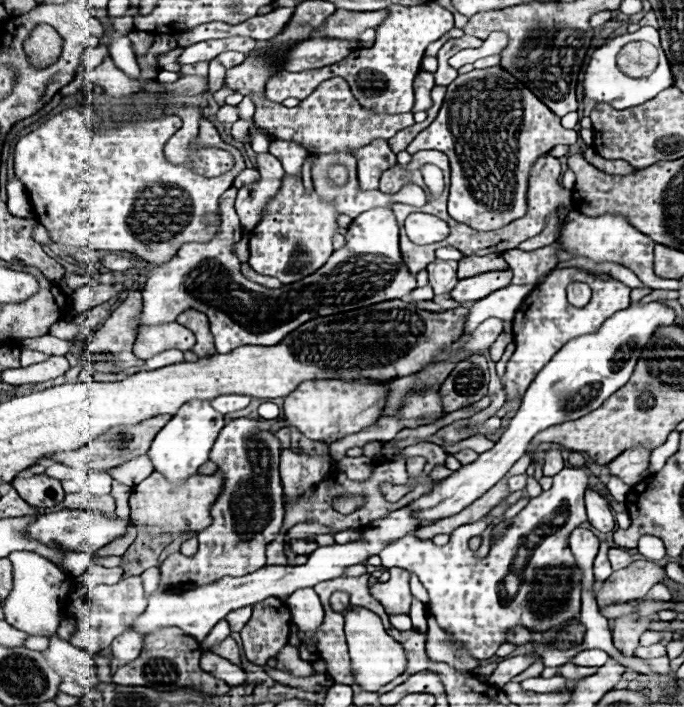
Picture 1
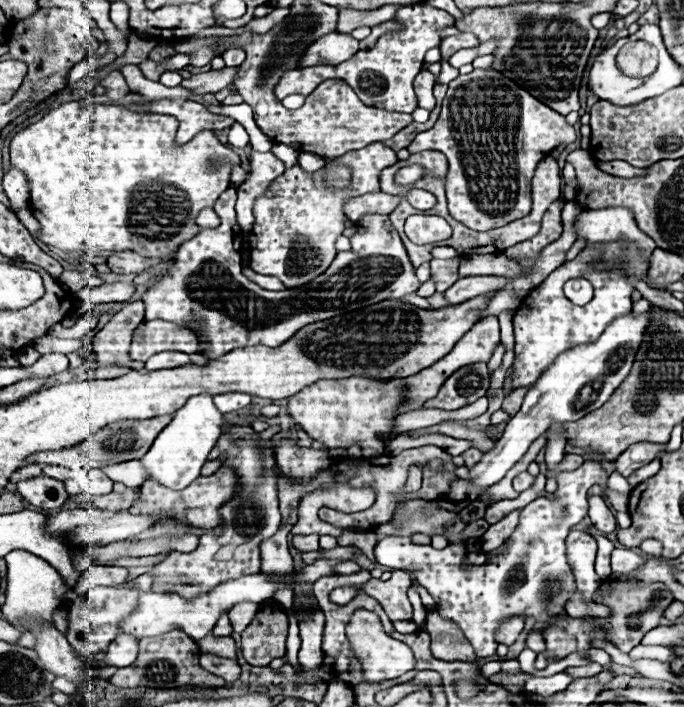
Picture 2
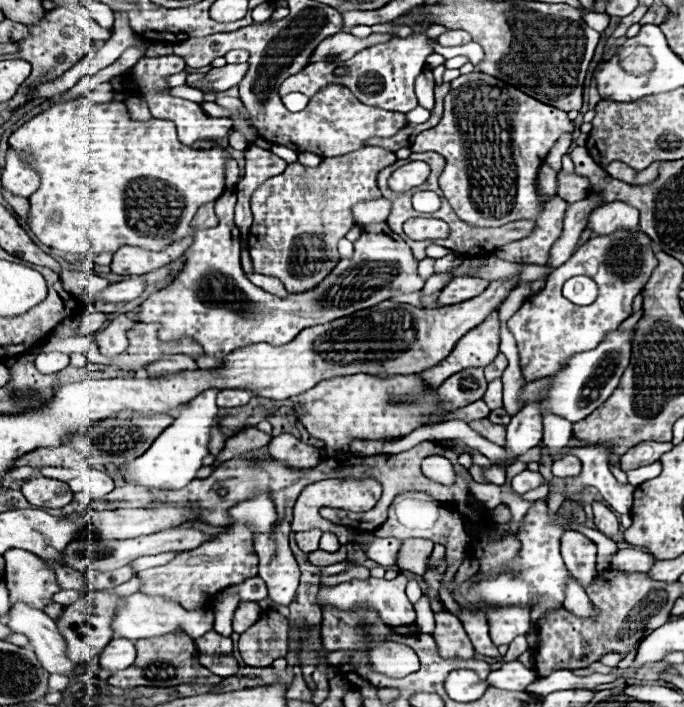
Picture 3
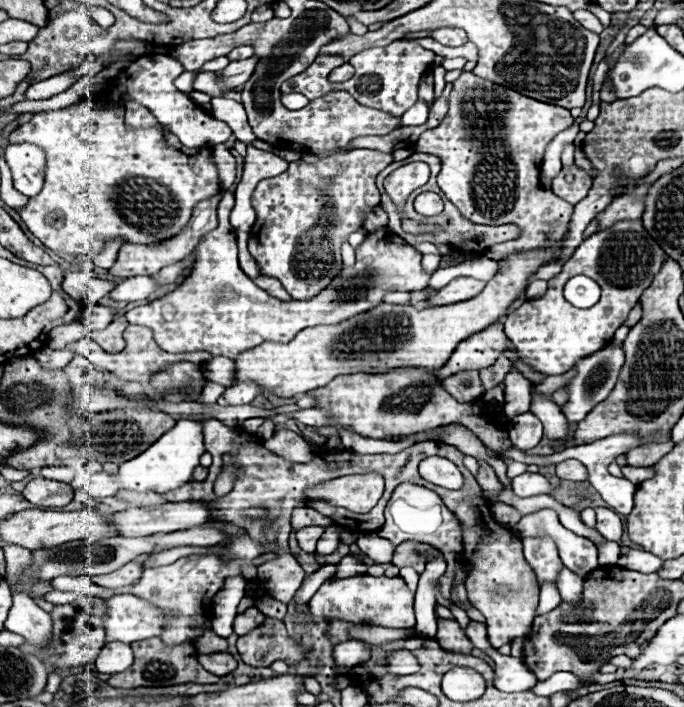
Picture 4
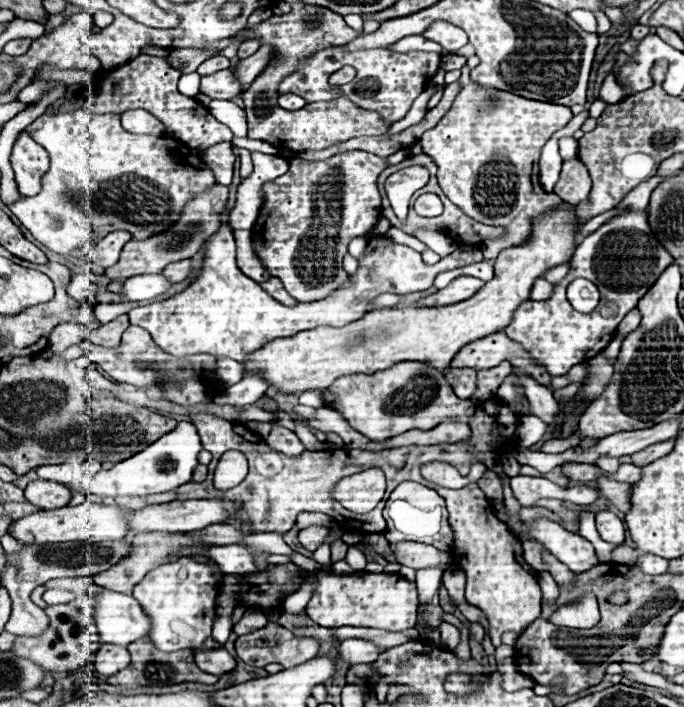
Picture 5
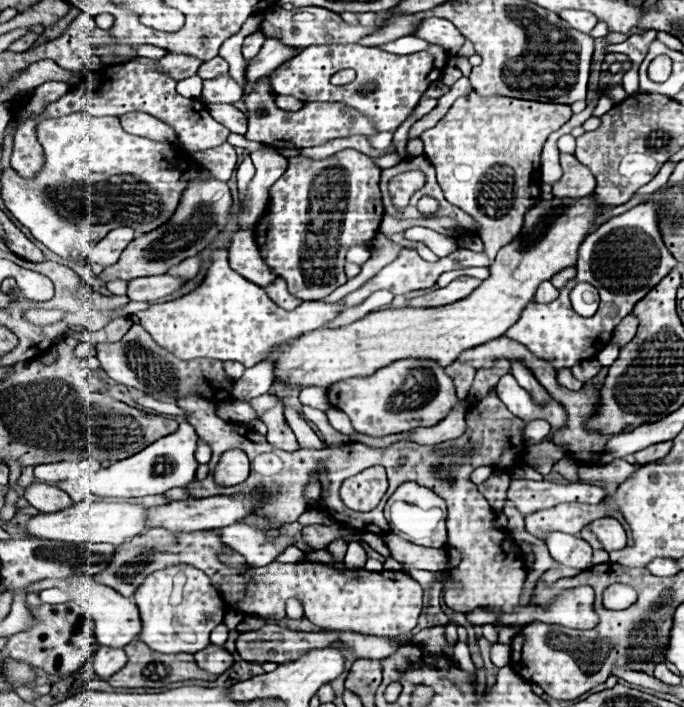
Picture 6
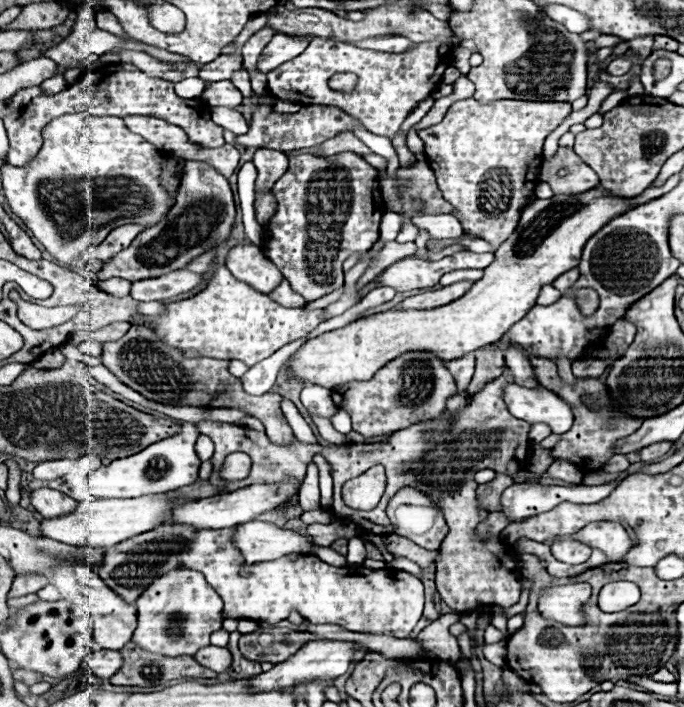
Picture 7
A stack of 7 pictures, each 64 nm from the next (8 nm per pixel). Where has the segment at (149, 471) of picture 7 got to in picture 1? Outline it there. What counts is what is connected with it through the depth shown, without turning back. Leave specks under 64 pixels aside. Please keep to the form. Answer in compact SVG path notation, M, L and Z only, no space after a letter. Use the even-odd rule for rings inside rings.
M190 400L184 404L176 416L156 434L152 448L148 450L148 456L154 464L154 470L164 474L170 482L178 484L184 482L188 476L196 474L196 468L208 462L208 452L218 436L218 432L224 428L224 416L218 414L208 400Z

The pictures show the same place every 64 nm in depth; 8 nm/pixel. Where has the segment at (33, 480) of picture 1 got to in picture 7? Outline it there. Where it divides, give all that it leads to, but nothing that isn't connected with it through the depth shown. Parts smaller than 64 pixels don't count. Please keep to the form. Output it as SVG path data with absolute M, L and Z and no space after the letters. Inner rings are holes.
M36 488L34 492L30 492L30 500L36 512L40 512L44 518L56 518L62 514L68 514L78 506L76 500L52 488Z

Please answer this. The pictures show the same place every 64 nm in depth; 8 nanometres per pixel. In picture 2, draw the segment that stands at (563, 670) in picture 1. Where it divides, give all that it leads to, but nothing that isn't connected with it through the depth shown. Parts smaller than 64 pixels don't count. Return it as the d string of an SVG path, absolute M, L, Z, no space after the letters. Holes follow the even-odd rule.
M588 664L588 666L570 666L566 668L564 672L572 678L590 678L590 676L596 676L598 672L602 670L602 666L598 664Z

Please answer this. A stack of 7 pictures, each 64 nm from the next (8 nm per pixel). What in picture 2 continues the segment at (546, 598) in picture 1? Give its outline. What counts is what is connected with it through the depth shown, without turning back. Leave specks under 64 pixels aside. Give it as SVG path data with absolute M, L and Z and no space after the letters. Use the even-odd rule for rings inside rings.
M586 460L578 470L572 470L572 472L560 472L560 474L558 474L558 492L552 492L554 498L550 498L550 496L540 496L540 498L532 500L528 506L524 506L522 512L520 512L520 522L518 522L516 530L510 534L510 538L506 540L504 550L498 552L498 554L496 554L488 564L484 564L484 566L468 566L468 568L464 568L464 564L466 564L466 554L468 554L465 542L469 538L480 538L483 536L490 526L484 519L466 525L462 532L463 543L458 542L458 544L448 544L448 546L442 548L442 550L436 550L436 548L432 548L432 546L418 546L418 544L412 544L410 538L382 538L382 540L376 544L374 554L376 554L376 558L378 558L378 564L382 564L382 566L388 566L388 568L392 568L392 570L408 570L408 572L412 572L412 574L414 574L414 580L418 580L418 582L420 582L420 584L422 584L430 594L432 594L432 598L434 598L434 602L436 602L436 612L438 612L444 620L454 622L454 624L464 632L466 640L472 644L472 648L474 648L474 652L476 652L478 658L486 658L486 656L496 654L496 646L498 646L498 642L496 642L496 628L498 628L504 620L508 620L508 618L512 618L512 616L522 616L524 620L532 618L534 624L548 626L550 622L556 622L556 620L560 618L560 614L562 614L562 616L566 614L566 602L568 602L568 600L574 596L574 592L576 592L576 578L574 578L574 572L570 570L570 564L568 564L568 558L566 558L566 546L564 546L564 544L566 544L566 534L568 534L568 532L570 532L570 530L572 530L572 528L574 528L574 526L576 526L584 516L586 516L586 512L588 512L588 502L586 502L586 492L588 492L588 488L595 484L600 485L616 512L626 512L626 510L628 510L628 496L622 496L622 494L612 492L612 489L608 488L608 478L609 476L606 476L606 472L604 472L600 460ZM510 578L516 578L516 586L514 586L514 588L510 588Z

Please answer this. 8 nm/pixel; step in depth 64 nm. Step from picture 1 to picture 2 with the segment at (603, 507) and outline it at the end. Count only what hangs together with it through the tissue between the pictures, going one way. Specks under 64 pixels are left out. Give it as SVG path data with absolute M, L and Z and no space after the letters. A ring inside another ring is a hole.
M588 496L588 504L590 504L588 516L590 516L592 524L602 532L614 532L616 518L614 518L614 512L604 502L604 498L602 496Z

